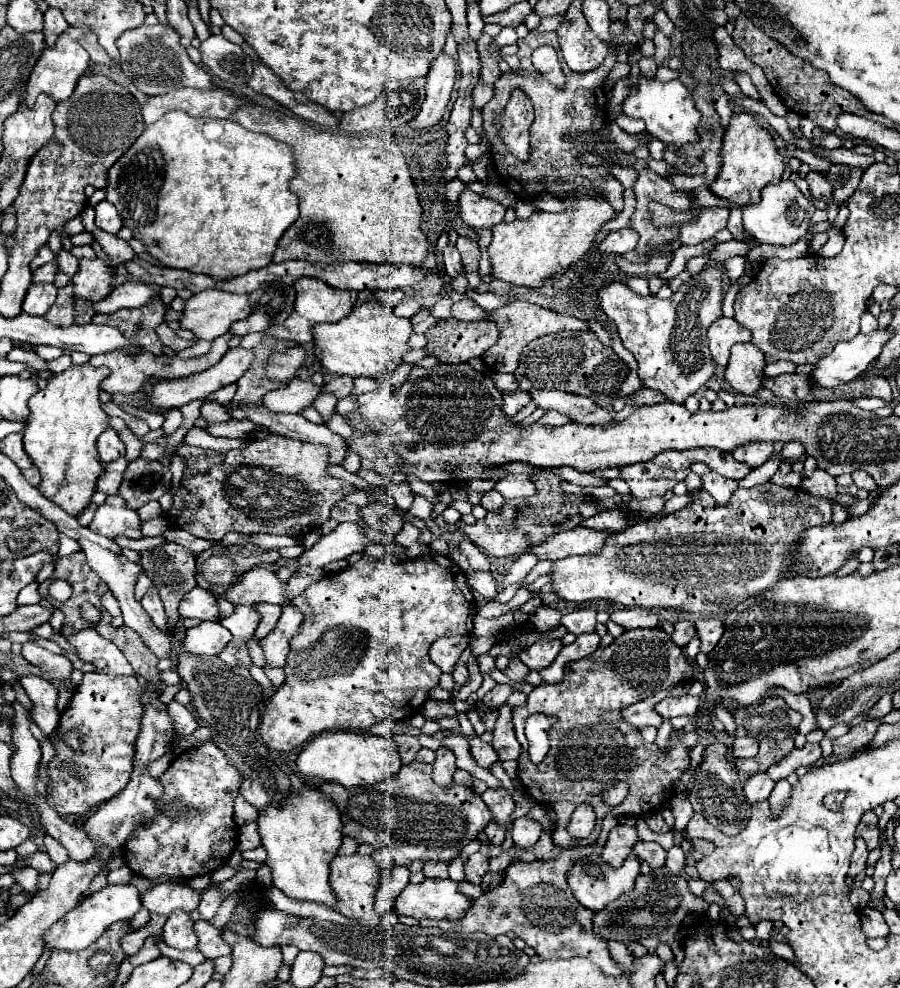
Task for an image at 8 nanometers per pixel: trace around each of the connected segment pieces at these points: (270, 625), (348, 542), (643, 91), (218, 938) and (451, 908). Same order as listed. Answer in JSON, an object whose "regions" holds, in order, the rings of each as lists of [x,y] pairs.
{"regions":[[[[258,603],[256,611],[260,613],[260,625],[258,625],[258,629],[256,629],[254,639],[260,641],[260,639],[264,639],[264,637],[274,629],[274,625],[278,623],[282,607],[278,607],[278,605],[268,605],[268,603]]],[[[340,523],[336,531],[322,535],[312,549],[306,549],[306,553],[286,561],[284,565],[292,571],[298,571],[300,567],[324,567],[326,563],[346,559],[356,551],[364,551],[368,543],[370,541],[364,535],[362,527],[358,527],[356,523]]],[[[640,75],[638,87],[624,101],[624,113],[628,117],[642,119],[646,123],[646,131],[660,139],[662,143],[674,143],[676,147],[682,147],[686,143],[698,141],[696,127],[700,121],[700,111],[694,107],[690,91],[678,79],[660,83],[658,79],[646,79]]],[[[196,921],[194,933],[198,937],[198,951],[206,959],[216,959],[232,953],[232,947],[222,939],[222,933],[216,927],[212,927],[208,921]]],[[[424,879],[406,889],[396,899],[396,911],[414,919],[462,919],[470,909],[470,897],[462,895],[452,879]]]]}

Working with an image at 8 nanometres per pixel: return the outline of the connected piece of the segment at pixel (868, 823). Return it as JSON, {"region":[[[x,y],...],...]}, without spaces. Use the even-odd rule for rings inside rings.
{"region":[[[868,811],[862,815],[860,825],[856,829],[856,837],[862,837],[868,843],[868,849],[876,849],[880,843],[880,829],[878,829],[878,817],[874,811]]]}

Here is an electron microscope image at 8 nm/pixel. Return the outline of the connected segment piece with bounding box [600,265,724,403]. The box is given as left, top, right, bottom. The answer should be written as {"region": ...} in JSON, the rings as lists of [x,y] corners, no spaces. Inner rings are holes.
{"region":[[[712,265],[682,283],[670,299],[638,295],[618,281],[600,289],[602,311],[616,323],[624,347],[634,353],[638,377],[646,387],[664,393],[670,401],[684,403],[714,375],[716,363],[706,343],[706,331],[722,317],[722,285],[724,271],[720,265]]]}

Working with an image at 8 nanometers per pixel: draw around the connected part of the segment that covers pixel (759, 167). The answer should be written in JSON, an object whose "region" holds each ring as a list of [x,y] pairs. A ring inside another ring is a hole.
{"region":[[[738,113],[732,117],[730,127],[724,135],[724,147],[722,147],[722,167],[718,171],[718,179],[710,185],[710,191],[726,199],[732,207],[746,207],[752,203],[758,203],[762,187],[770,183],[780,183],[784,173],[784,157],[778,153],[772,135],[762,129],[756,119],[748,113]]]}

